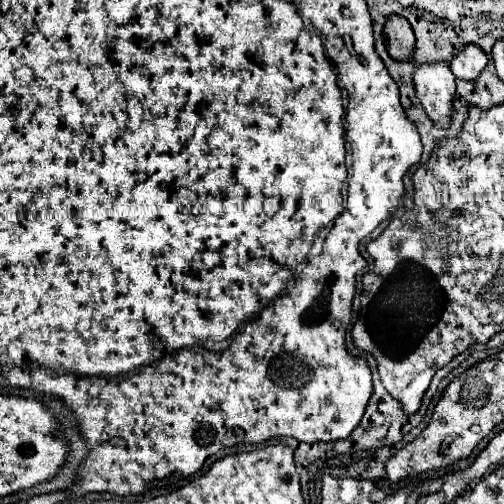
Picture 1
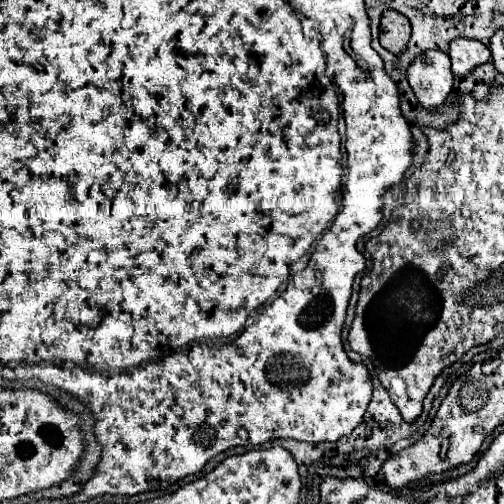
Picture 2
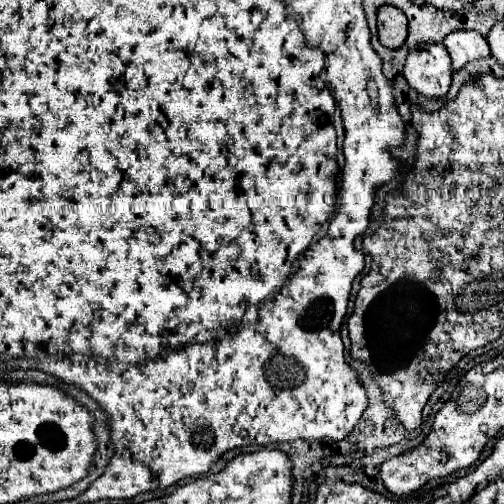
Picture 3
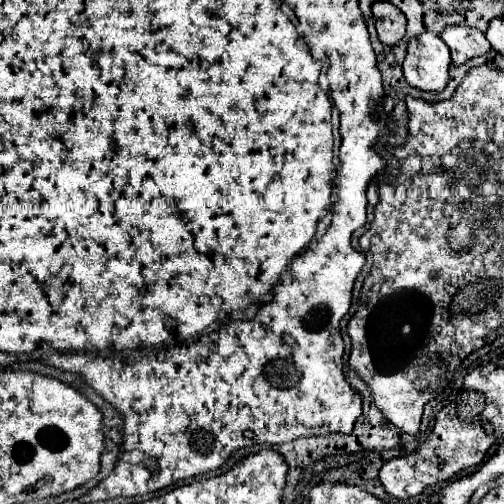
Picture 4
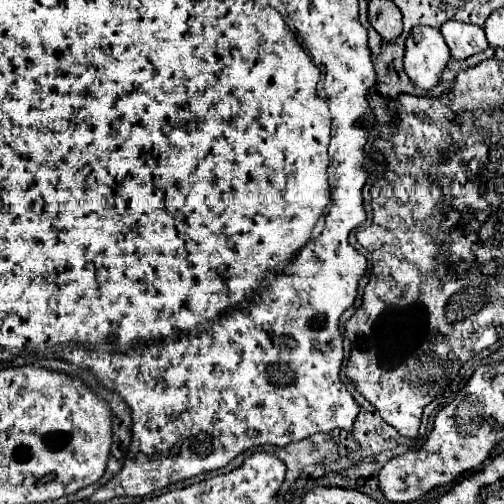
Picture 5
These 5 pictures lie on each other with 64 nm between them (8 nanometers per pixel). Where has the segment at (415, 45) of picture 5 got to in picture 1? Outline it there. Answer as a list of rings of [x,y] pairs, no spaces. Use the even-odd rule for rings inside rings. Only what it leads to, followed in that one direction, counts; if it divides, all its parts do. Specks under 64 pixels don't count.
[[[424,62],[412,74],[416,96],[428,116],[442,128],[448,126],[452,114],[452,98],[456,92],[454,74],[444,62]]]

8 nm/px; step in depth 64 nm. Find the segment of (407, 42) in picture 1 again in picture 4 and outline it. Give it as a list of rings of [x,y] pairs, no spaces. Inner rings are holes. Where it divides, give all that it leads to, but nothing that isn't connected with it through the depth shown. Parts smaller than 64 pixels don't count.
[[[390,2],[372,4],[372,16],[376,22],[378,38],[386,46],[394,46],[406,32],[406,16]]]

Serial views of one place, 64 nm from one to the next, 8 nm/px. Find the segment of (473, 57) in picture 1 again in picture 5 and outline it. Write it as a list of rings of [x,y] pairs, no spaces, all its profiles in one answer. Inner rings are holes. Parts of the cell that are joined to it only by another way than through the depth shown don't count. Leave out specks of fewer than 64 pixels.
[[[448,20],[448,22],[444,22],[444,26],[440,26],[440,30],[442,30],[444,40],[456,60],[470,58],[470,56],[484,52],[488,48],[484,28],[480,28],[476,24]]]

